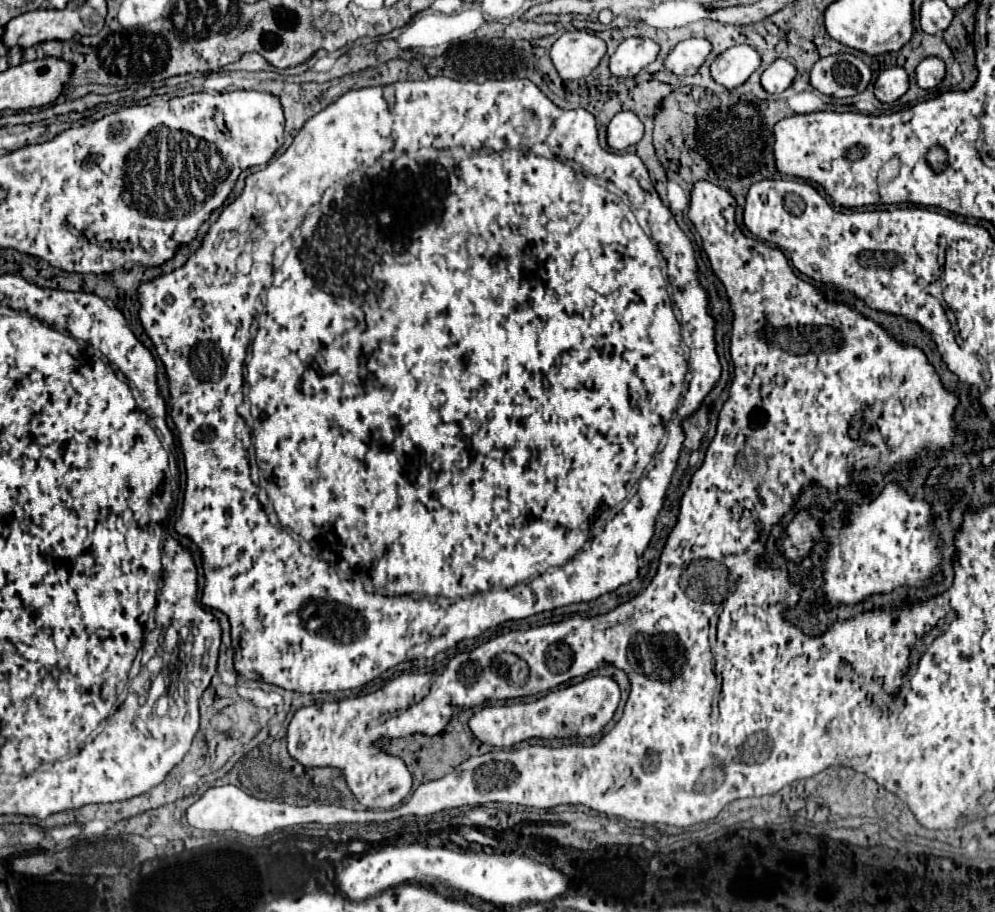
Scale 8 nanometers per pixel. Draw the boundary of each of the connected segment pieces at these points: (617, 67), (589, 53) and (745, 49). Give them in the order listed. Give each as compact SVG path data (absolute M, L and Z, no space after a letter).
M626 38L610 56L610 72L614 76L636 76L642 68L656 60L660 46L650 38Z
M584 30L564 32L550 50L552 62L564 80L588 76L600 64L604 54L606 42Z
M740 44L740 46L732 46L724 54L720 54L712 62L710 72L718 84L732 90L732 88L744 84L758 66L760 66L760 54L754 48Z

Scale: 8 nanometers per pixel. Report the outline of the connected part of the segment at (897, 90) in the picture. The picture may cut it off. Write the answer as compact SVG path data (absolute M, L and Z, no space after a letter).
M888 68L884 70L876 84L874 84L874 94L880 102L894 102L908 90L908 74L904 68Z

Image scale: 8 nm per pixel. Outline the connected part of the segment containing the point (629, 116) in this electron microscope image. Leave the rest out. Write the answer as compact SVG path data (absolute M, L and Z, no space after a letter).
M618 112L608 124L608 146L624 150L642 140L644 126L634 112Z

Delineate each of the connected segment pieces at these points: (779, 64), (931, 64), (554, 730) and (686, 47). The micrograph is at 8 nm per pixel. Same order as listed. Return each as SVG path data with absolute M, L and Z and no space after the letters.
M778 58L770 64L770 68L762 74L762 86L768 94L782 94L794 80L796 70L792 62L786 62L784 58Z
M926 58L916 68L916 82L920 88L934 88L944 80L944 62L940 58Z
M592 676L578 684L560 688L534 700L516 702L510 706L486 706L470 718L472 734L490 746L512 748L512 742L524 742L530 738L556 740L556 738L590 738L602 732L602 728L612 720L620 702L620 688L608 676Z
M690 38L680 42L666 58L666 68L676 76L692 76L704 64L712 50L712 44L704 38Z

